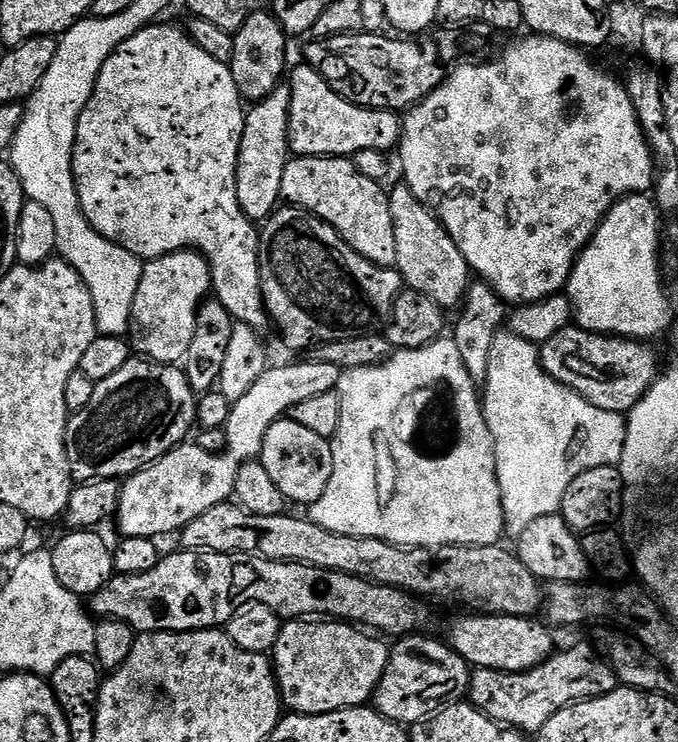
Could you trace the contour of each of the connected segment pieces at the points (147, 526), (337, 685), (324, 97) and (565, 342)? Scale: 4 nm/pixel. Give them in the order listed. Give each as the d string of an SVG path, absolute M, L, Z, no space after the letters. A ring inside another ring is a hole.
M308 358L308 360L302 361L301 364L280 364L277 366L277 368L274 368L274 366L268 366L262 376L258 378L256 382L254 382L254 386L251 386L250 390L247 390L246 394L242 395L242 398L238 399L236 403L233 403L232 413L228 419L228 427L226 429L226 442L228 444L226 447L224 447L224 451L207 452L206 450L199 448L199 446L194 442L185 442L178 445L176 448L171 448L171 450L169 450L165 456L158 458L154 463L148 464L143 468L143 470L140 472L135 472L133 476L129 476L123 481L120 490L120 501L116 507L116 514L114 517L115 523L120 523L119 535L121 537L150 536L153 538L161 538L160 536L166 535L167 532L176 534L179 533L180 529L185 528L187 524L194 522L194 518L198 518L198 514L206 514L206 510L210 510L214 506L225 503L225 501L227 501L234 493L234 482L238 478L238 470L241 468L241 466L243 466L243 464L245 464L246 461L255 460L257 457L259 457L262 446L264 445L264 435L268 433L268 428L274 422L285 419L285 417L291 413L292 408L294 406L298 406L298 402L302 402L303 400L307 400L309 398L314 398L318 394L326 394L327 392L336 391L336 387L340 381L341 371L342 370L338 366L330 366L330 362L318 362L315 360L315 358Z
M292 618L281 623L278 642L270 653L283 707L301 716L317 716L367 705L386 670L389 645L384 645L379 635L354 624L312 622Z
M297 63L296 69L291 69L290 83L290 130L288 131L288 151L293 157L298 156L347 156L355 157L362 150L378 150L391 153L399 145L402 120L397 113L381 112L378 108L361 108L359 104L351 104L342 98L330 85L323 80L309 64Z
M566 327L545 341L539 349L539 359L546 374L562 386L570 387L599 410L627 414L648 393L658 375L656 352L651 343L629 340L627 336L603 336L600 332L587 332L585 328Z

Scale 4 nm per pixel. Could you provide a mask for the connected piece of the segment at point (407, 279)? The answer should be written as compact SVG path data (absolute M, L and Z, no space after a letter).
M401 182L388 192L390 218L394 218L394 246L398 246L395 269L405 285L418 294L426 294L438 306L445 310L459 309L468 293L469 284L473 283L474 273L469 268L462 250L454 246L454 238L442 226L442 222L425 204L414 198L414 190Z

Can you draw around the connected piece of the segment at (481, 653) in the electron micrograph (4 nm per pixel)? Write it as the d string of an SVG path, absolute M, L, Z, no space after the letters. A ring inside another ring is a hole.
M464 615L468 616L460 616L453 622L452 629L446 635L446 642L473 669L529 672L557 651L558 645L552 641L553 629L547 623L539 624L539 619L530 616Z

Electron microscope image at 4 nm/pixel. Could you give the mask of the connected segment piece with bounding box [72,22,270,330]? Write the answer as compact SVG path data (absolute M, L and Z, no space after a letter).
M157 22L149 24L134 38L122 42L116 53L102 66L102 74L98 74L98 82L94 86L94 94L90 94L90 102L86 102L86 110L78 118L78 134L72 155L72 173L78 190L80 212L90 222L90 226L102 238L130 250L130 254L139 256L141 260L157 260L175 252L195 250L208 259L212 271L212 292L214 299L222 302L232 319L245 323L257 330L269 327L268 311L264 305L264 291L260 285L260 232L257 225L238 206L238 190L236 189L236 167L238 166L238 150L242 146L242 130L246 115L245 101L240 98L238 86L234 86L234 74L231 67L218 58L210 58L202 46L195 44L183 27L175 28L172 24Z

